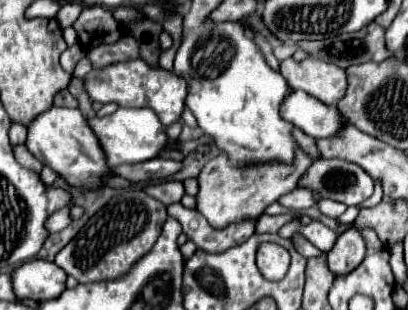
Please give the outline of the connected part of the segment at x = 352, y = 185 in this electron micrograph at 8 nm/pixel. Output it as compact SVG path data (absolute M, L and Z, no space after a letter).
M318 159L302 177L300 187L314 189L320 197L328 197L346 205L360 205L374 191L370 175L342 159Z

